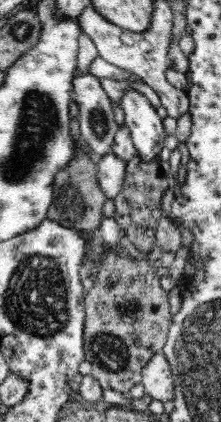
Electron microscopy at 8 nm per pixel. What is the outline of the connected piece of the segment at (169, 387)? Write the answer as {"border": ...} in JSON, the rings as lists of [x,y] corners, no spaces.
{"border":[[[154,353],[141,371],[141,381],[146,393],[158,401],[174,399],[174,380],[165,354]]]}

